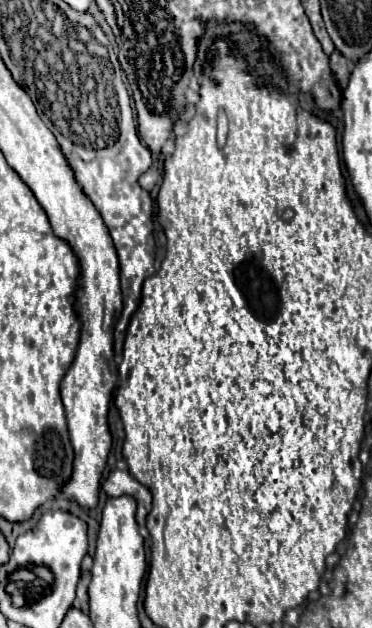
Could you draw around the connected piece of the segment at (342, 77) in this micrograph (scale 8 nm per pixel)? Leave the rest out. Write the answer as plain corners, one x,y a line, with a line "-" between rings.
335,50
335,52
333,52
333,56
331,56
331,70
333,70
333,76
335,76
337,84
339,84
341,88
347,88
353,66
351,66
351,64
349,64
349,60
345,60
337,50

